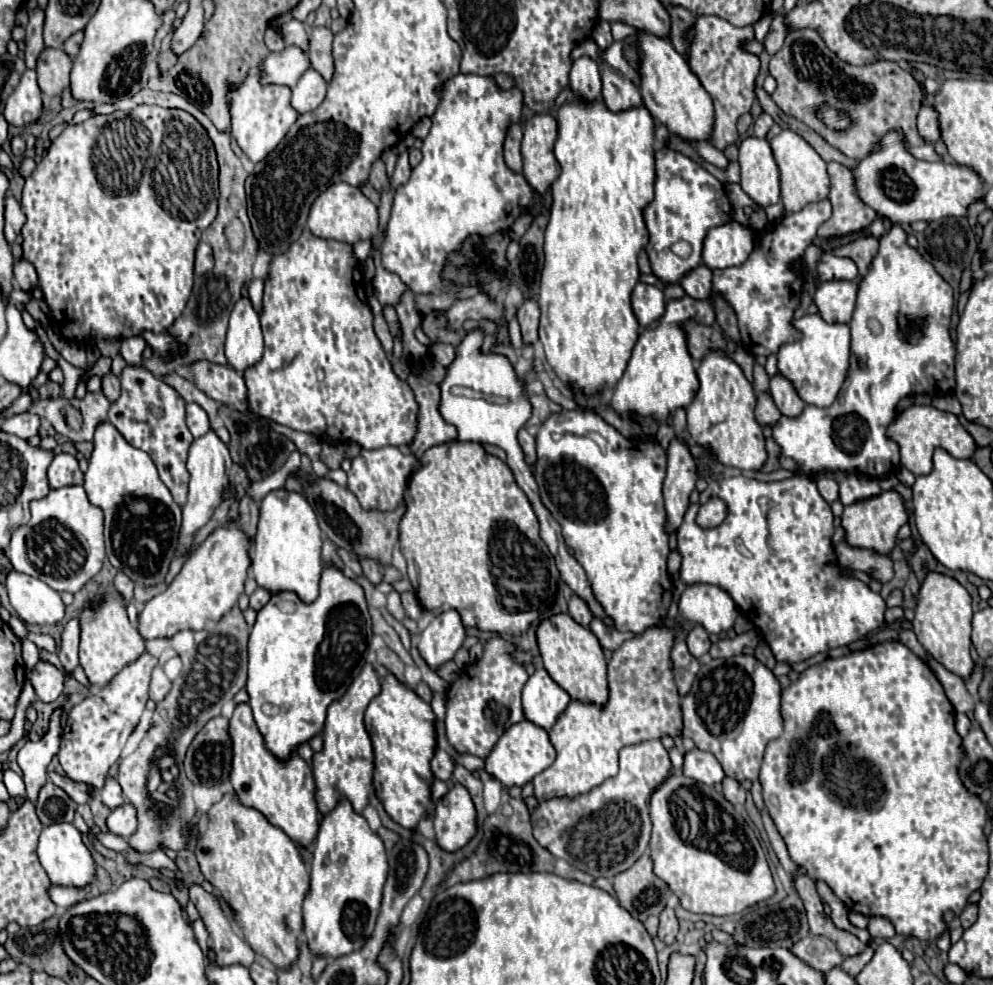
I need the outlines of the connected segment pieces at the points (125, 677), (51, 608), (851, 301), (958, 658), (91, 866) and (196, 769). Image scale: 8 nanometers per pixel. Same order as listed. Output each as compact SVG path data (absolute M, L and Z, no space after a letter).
M146 649L142 657L138 657L138 661L132 661L130 665L126 665L126 669L114 675L114 681L110 681L110 685L92 691L90 697L72 707L68 713L60 743L60 763L72 781L86 783L92 789L92 797L102 789L110 765L118 761L130 731L134 729L146 707L150 673L156 663L156 657L152 657Z
M12 569L6 575L6 591L10 605L28 625L54 625L64 617L60 593L36 577Z
M824 281L814 295L814 303L818 305L824 321L848 323L854 313L856 293L856 281Z
M926 573L916 597L916 617L912 621L914 633L922 647L948 671L968 677L974 671L974 661L970 657L970 621L972 605L968 591L952 577L942 573Z
M54 823L42 829L38 843L38 859L54 885L82 889L96 881L96 863L90 849L84 845L80 831L72 823Z
M214 717L194 737L188 747L184 769L192 783L216 787L228 779L232 767L232 741L228 737L228 719Z

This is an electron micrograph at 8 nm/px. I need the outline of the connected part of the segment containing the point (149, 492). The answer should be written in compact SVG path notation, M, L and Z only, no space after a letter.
M102 421L94 431L94 449L88 459L88 471L84 473L84 489L88 499L104 511L104 541L106 541L106 557L118 569L122 569L132 581L144 587L154 587L164 581L168 573L168 565L176 557L178 535L182 525L182 511L174 503L168 487L158 477L156 465L150 455L142 449L130 445L110 421Z

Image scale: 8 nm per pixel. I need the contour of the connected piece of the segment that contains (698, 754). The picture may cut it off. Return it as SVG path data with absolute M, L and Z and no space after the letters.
M692 749L692 751L684 753L682 773L686 777L692 777L694 781L702 781L706 785L714 785L724 779L724 771L722 771L718 759L712 753L706 753L700 749Z

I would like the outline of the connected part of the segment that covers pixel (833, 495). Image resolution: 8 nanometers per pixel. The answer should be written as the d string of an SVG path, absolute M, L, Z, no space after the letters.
M822 477L822 479L818 479L816 483L818 483L818 491L820 491L820 495L822 495L828 503L832 503L832 501L838 499L838 483L836 483L836 479Z

